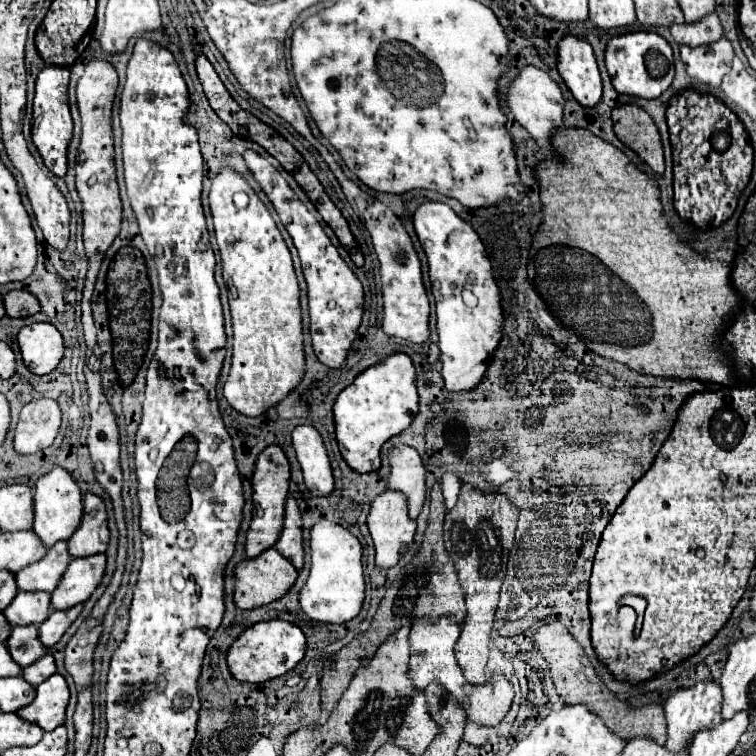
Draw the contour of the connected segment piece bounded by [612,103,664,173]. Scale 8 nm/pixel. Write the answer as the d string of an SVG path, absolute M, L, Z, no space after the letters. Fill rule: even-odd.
M626 103L614 107L612 121L616 137L636 151L656 173L664 173L664 151L652 117L642 107Z

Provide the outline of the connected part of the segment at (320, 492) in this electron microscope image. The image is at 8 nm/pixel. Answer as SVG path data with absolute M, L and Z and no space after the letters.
M300 425L292 433L292 443L310 493L318 497L330 495L334 491L334 475L320 433L310 425Z

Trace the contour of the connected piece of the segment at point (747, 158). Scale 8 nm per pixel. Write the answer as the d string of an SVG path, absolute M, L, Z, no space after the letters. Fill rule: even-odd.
M684 89L668 101L666 121L674 149L674 207L678 215L694 225L718 227L732 217L742 189L752 175L754 151L738 115L714 95ZM726 135L730 143L716 145L714 137Z

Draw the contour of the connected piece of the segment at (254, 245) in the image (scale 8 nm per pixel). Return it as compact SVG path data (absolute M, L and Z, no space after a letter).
M224 167L214 177L210 211L234 325L232 369L224 397L238 413L258 417L290 395L306 373L300 287L274 219L240 173Z

